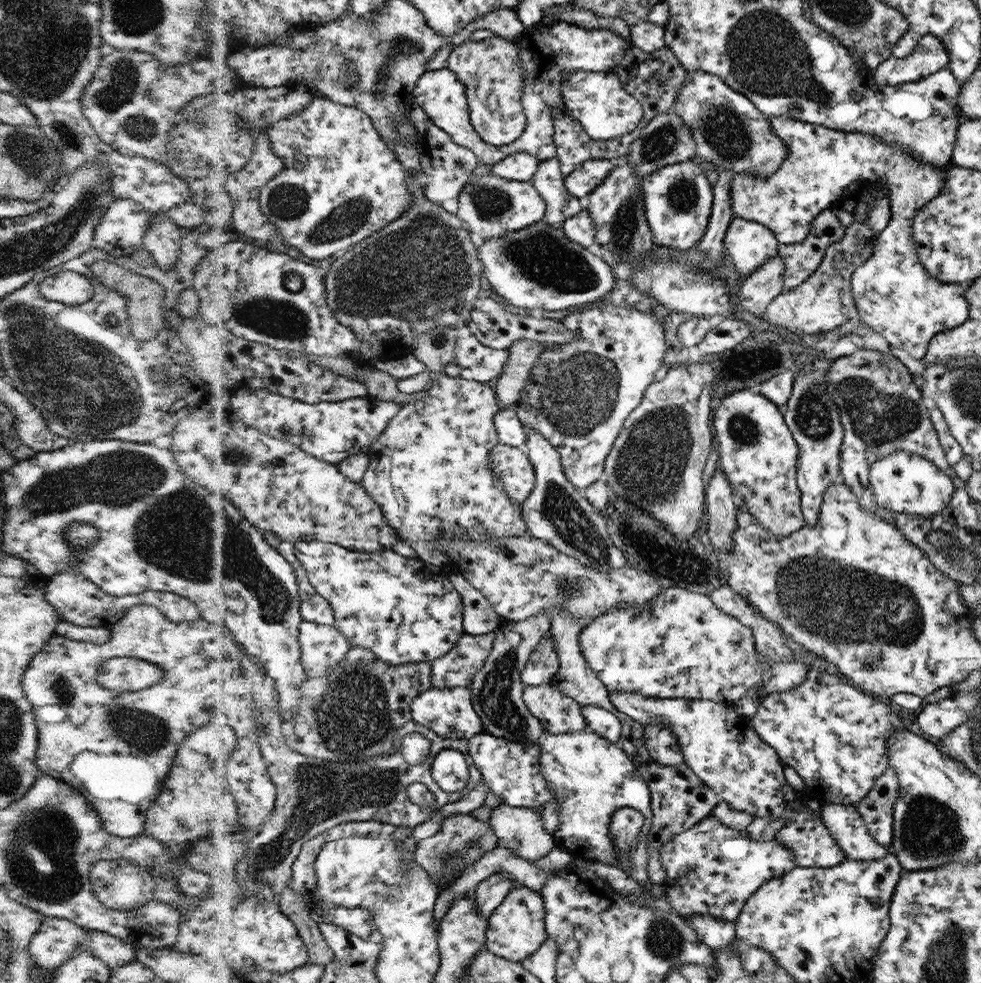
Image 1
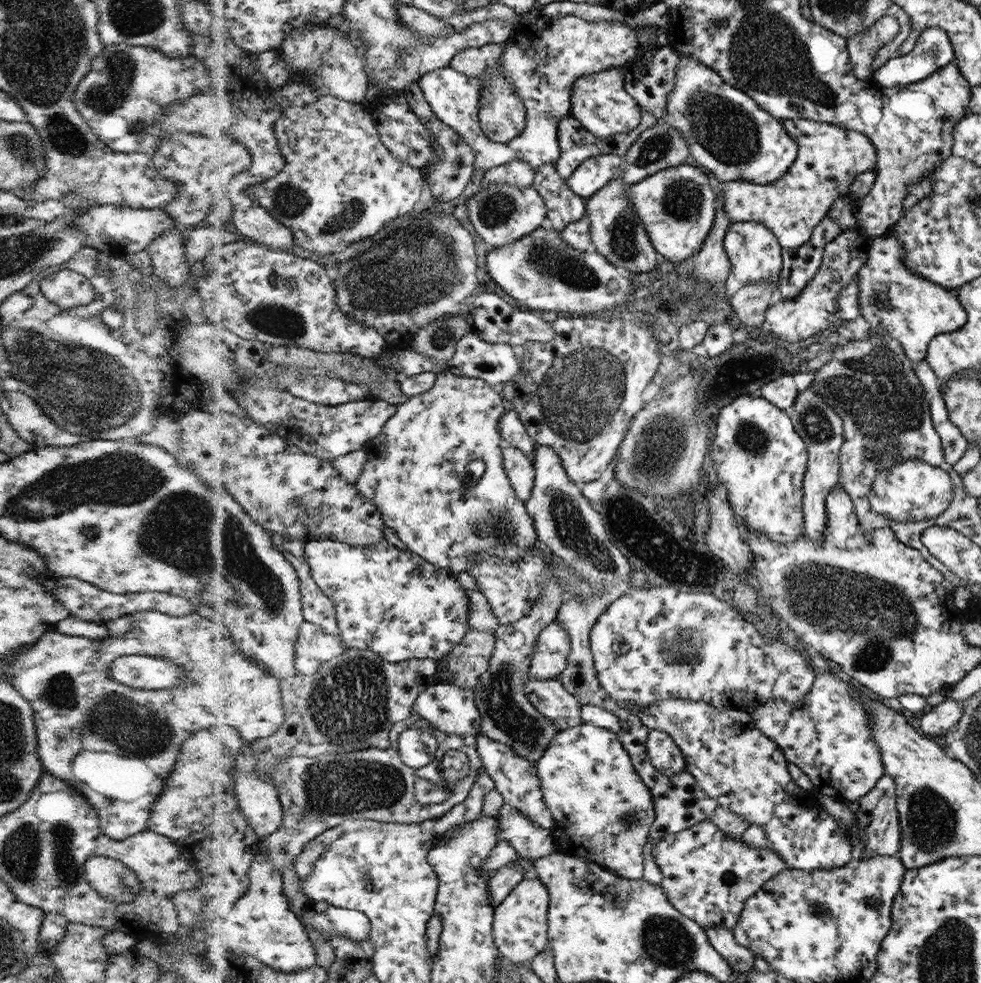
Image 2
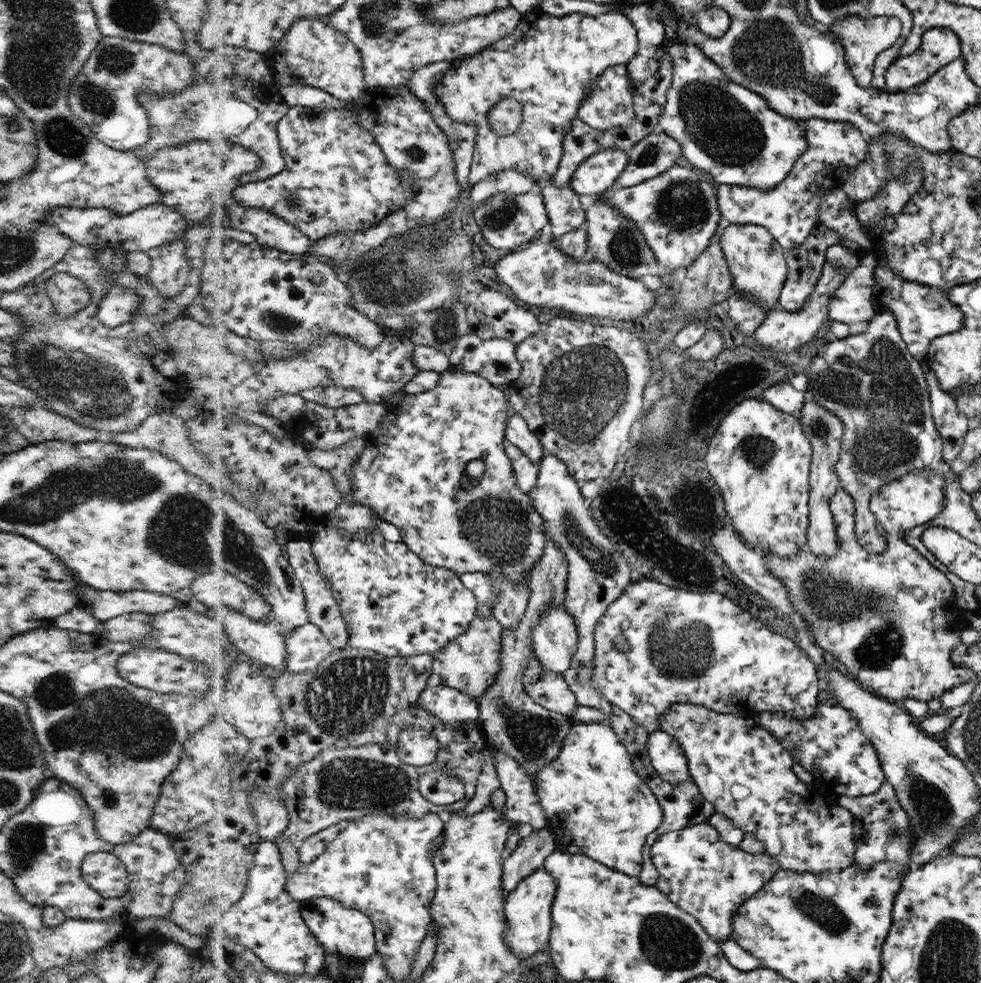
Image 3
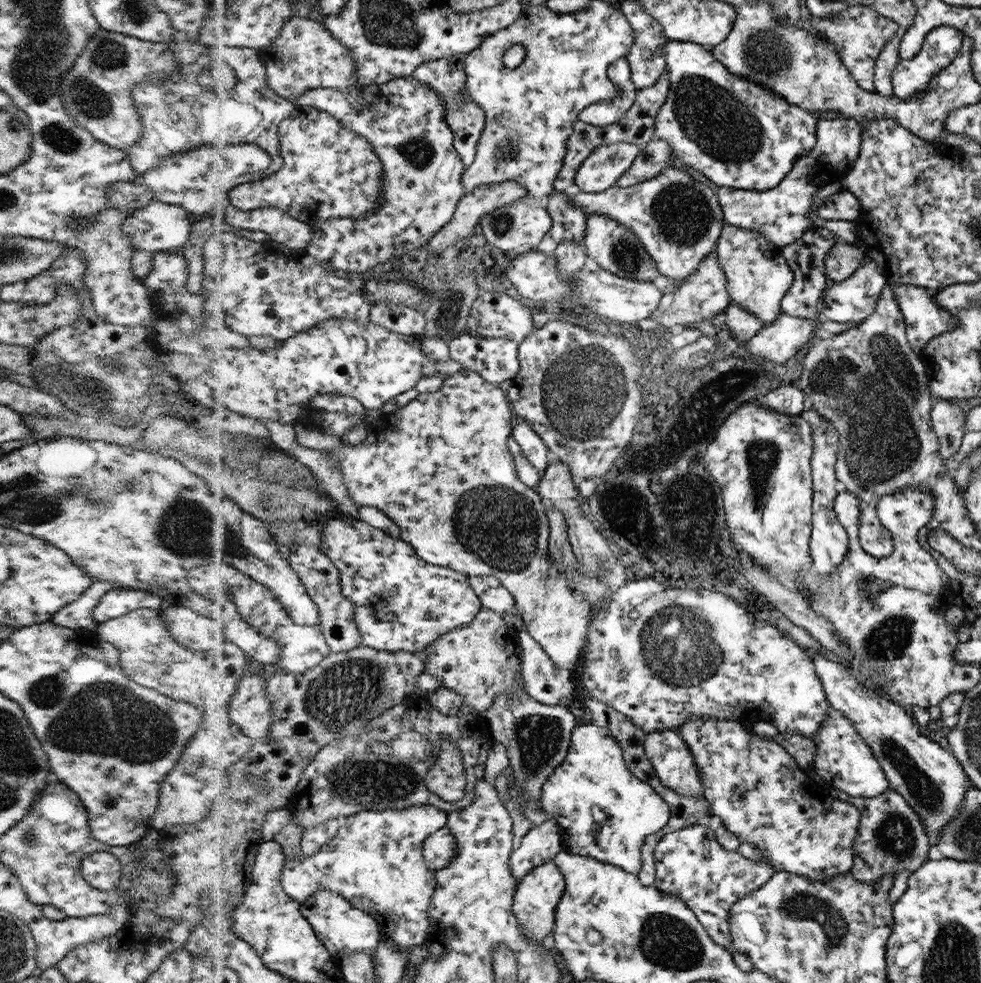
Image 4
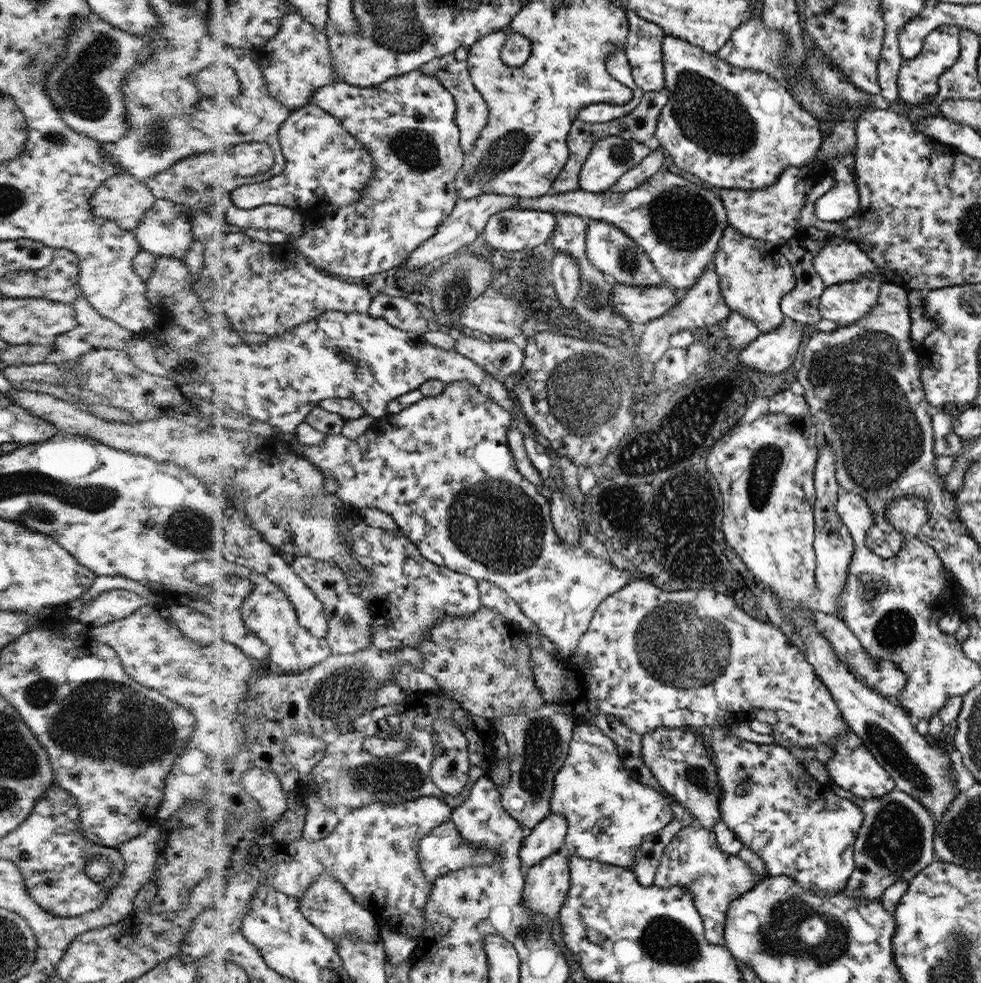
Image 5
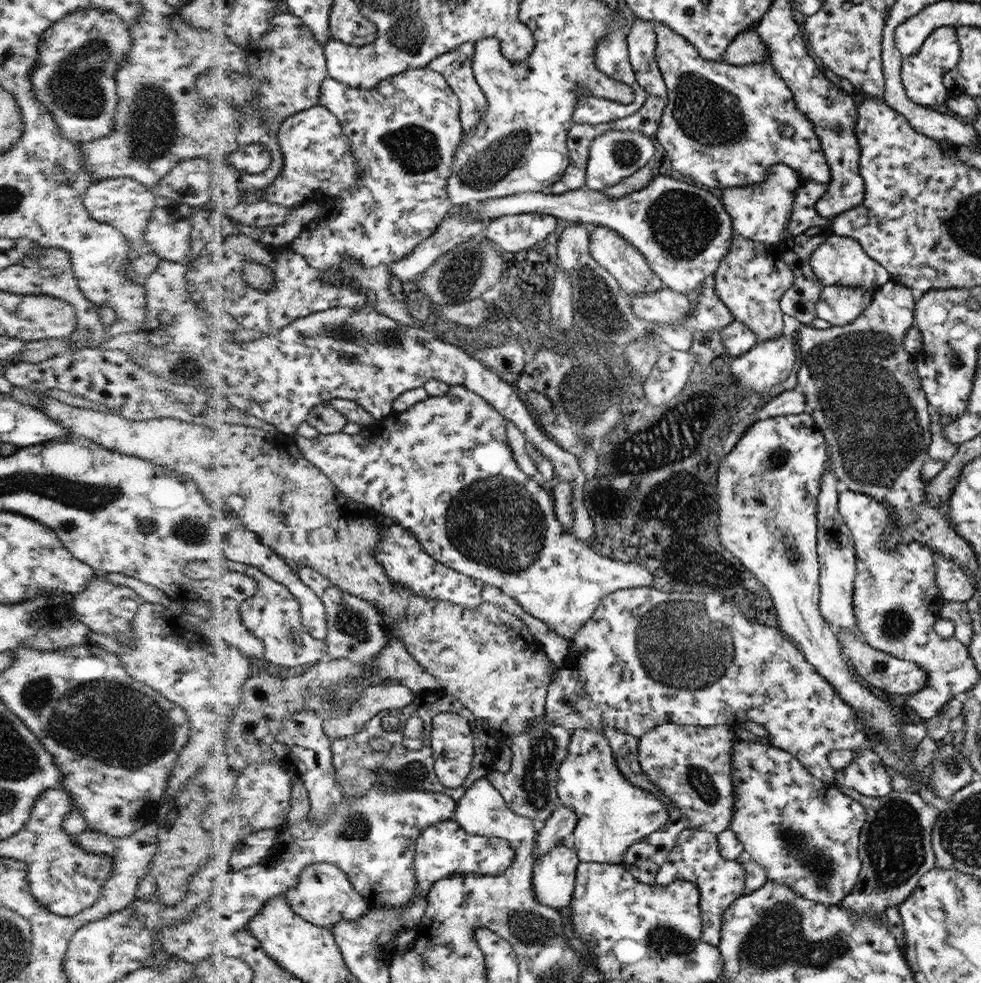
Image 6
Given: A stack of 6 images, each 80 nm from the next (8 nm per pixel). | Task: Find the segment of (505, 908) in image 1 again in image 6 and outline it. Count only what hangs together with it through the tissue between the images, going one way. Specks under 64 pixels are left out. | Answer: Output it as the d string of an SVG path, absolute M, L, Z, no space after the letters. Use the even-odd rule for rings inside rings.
M567 840L533 861L533 889L536 900L551 908L563 908L572 900L576 866L580 859Z

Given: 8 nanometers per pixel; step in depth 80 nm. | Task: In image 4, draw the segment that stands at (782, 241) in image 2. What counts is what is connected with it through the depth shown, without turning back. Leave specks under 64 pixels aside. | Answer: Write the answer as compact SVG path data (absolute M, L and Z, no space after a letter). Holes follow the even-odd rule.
M855 119L817 120L816 146L793 163L792 170L773 188L764 191L718 187L717 196L727 225L760 232L778 247L791 244L812 226L808 217L811 198L826 182L841 182L860 154L861 126Z

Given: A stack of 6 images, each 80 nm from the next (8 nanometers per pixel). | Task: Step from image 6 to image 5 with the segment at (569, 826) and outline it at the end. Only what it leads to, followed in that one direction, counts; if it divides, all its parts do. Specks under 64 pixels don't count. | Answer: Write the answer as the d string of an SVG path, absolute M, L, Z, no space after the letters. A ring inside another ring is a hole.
M549 813L522 838L518 857L524 870L547 858L554 851L562 850L567 821L562 814Z

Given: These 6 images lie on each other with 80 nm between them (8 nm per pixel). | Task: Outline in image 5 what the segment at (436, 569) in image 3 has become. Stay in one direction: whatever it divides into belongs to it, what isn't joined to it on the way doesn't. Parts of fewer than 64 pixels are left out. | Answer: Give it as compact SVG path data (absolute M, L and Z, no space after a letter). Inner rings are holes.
M364 521L345 522L343 526L345 538L349 540L349 547L353 549L352 555L359 564L362 564L369 572L370 581L358 585L350 584L350 591L371 605L373 613L372 622L372 644L378 649L393 651L405 647L418 648L428 636L428 628L443 619L443 617L469 617L477 612L482 606L480 604L479 585L474 577L462 572L455 572L451 568L435 564L428 557L421 554L417 544L413 543L400 527L394 530L384 530L369 526Z

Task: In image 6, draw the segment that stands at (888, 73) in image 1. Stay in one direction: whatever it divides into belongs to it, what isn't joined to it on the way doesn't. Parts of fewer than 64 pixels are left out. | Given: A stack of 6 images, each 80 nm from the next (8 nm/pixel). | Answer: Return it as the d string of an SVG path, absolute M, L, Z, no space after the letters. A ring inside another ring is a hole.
M945 25L933 31L923 41L920 50L914 56L903 58L900 65L900 77L908 99L927 107L942 109L949 100L949 92L944 87L943 78L948 71L957 65L960 59L960 45L956 40L956 26Z

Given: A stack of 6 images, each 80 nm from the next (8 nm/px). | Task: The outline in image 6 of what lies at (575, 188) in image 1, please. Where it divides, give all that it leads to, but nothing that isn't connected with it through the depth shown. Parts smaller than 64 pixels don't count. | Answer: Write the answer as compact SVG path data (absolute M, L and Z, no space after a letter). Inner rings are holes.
M607 131L593 139L588 148L584 188L601 191L627 178L653 158L655 147L645 134L631 131Z

